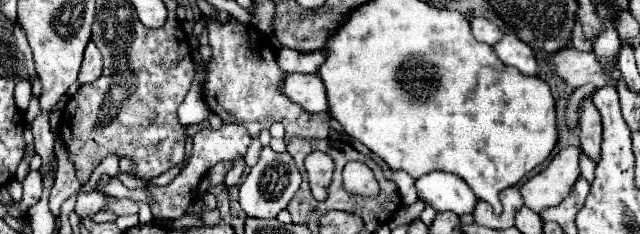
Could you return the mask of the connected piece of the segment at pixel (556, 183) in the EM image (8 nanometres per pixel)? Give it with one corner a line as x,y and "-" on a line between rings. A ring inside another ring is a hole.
564,148
560,154
552,158
546,170
536,174
532,180
528,180
520,192
524,196
524,202
534,212
542,212
544,208
552,208
572,192
572,184
580,178
580,160
582,148

